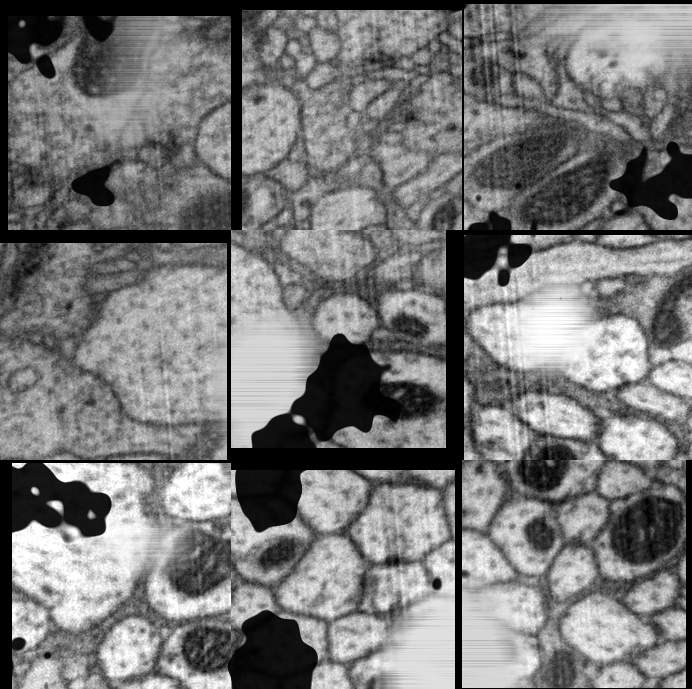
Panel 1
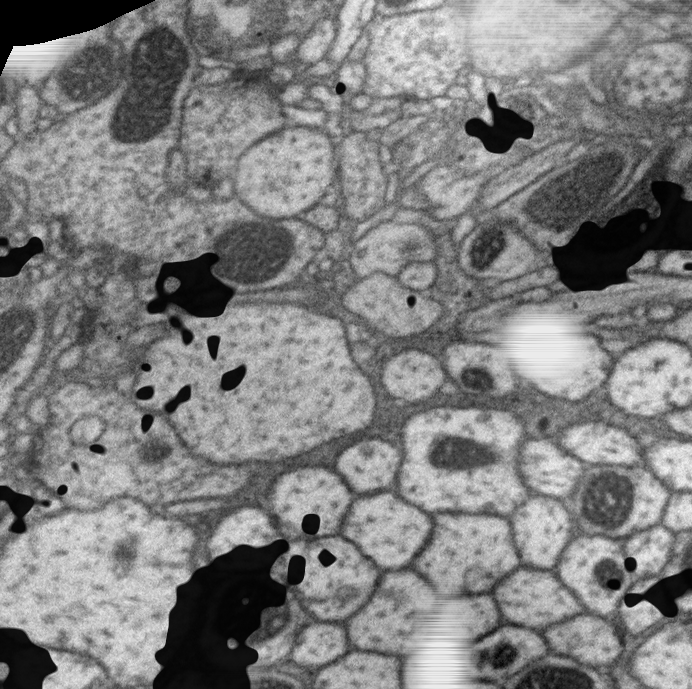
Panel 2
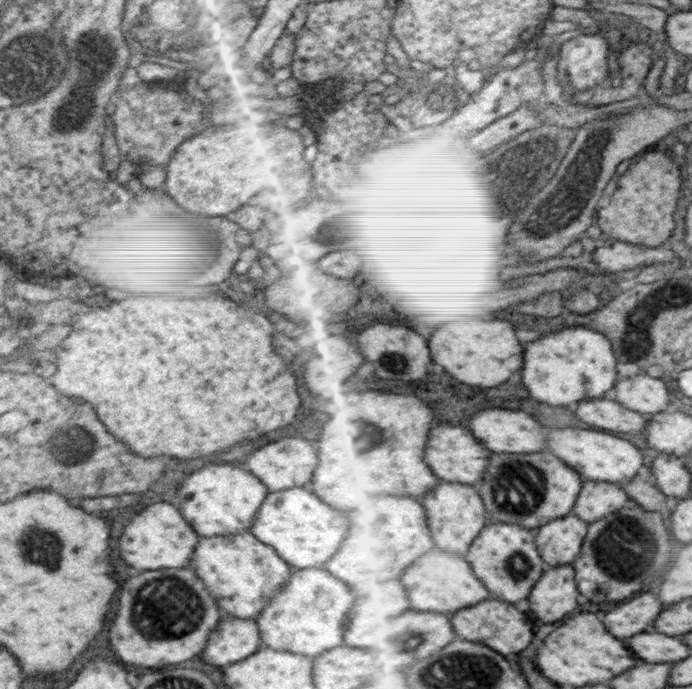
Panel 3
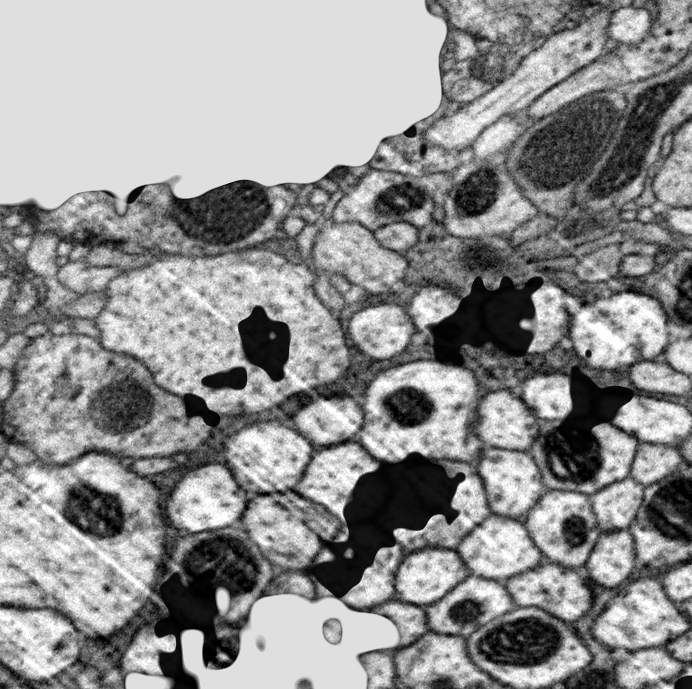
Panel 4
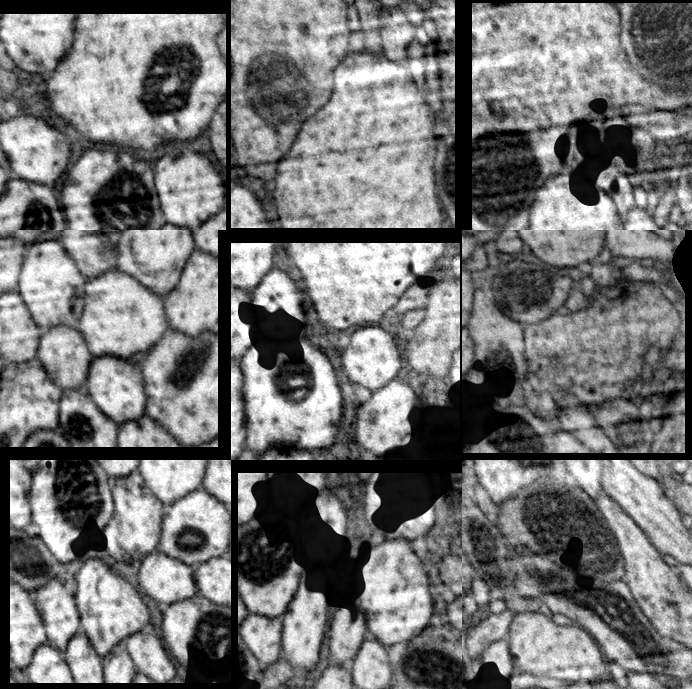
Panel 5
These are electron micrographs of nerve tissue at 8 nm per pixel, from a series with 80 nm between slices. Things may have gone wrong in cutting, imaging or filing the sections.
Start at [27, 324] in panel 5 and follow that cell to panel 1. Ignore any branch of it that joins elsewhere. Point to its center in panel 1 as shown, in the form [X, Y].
[330, 688]

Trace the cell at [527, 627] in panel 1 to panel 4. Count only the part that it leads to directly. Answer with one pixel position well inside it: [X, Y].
[558, 591]

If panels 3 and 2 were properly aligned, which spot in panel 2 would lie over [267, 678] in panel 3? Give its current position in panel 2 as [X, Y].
[351, 677]

